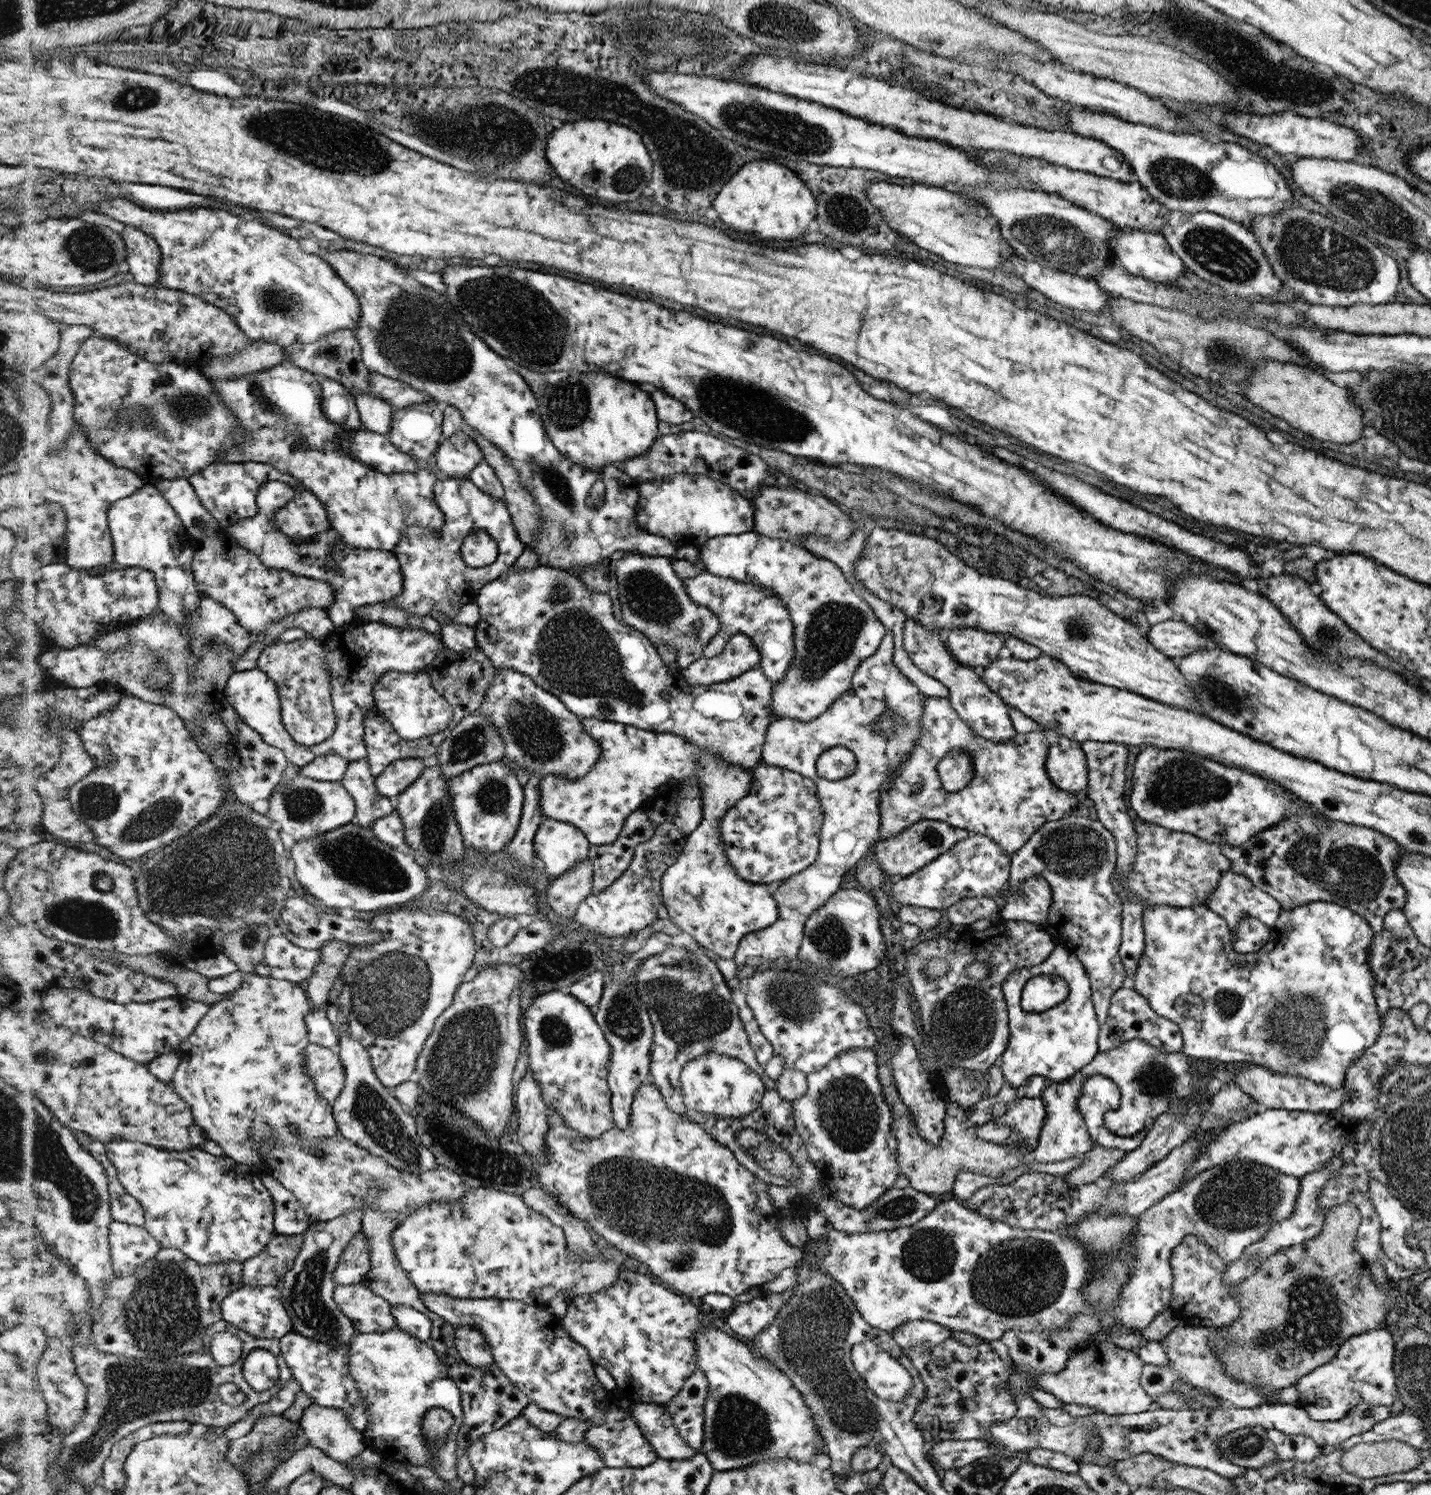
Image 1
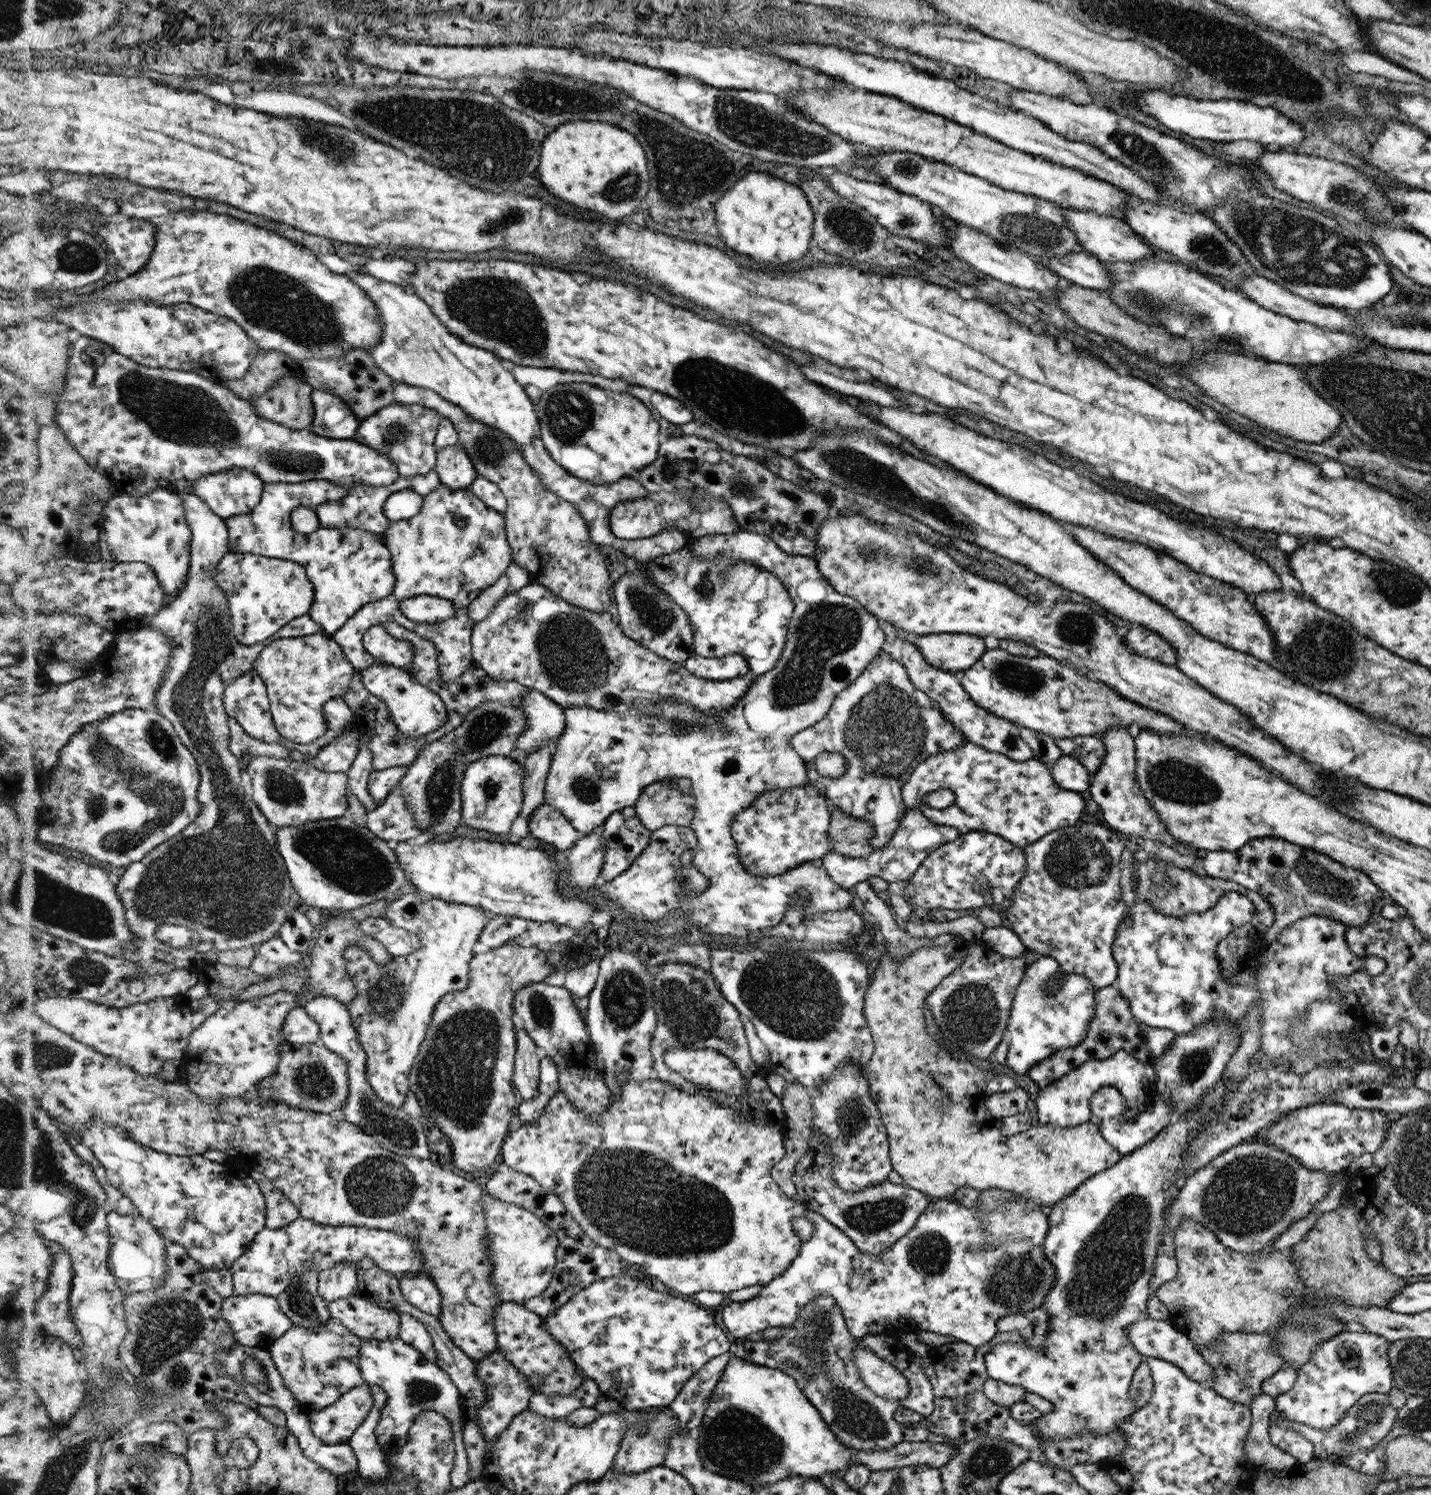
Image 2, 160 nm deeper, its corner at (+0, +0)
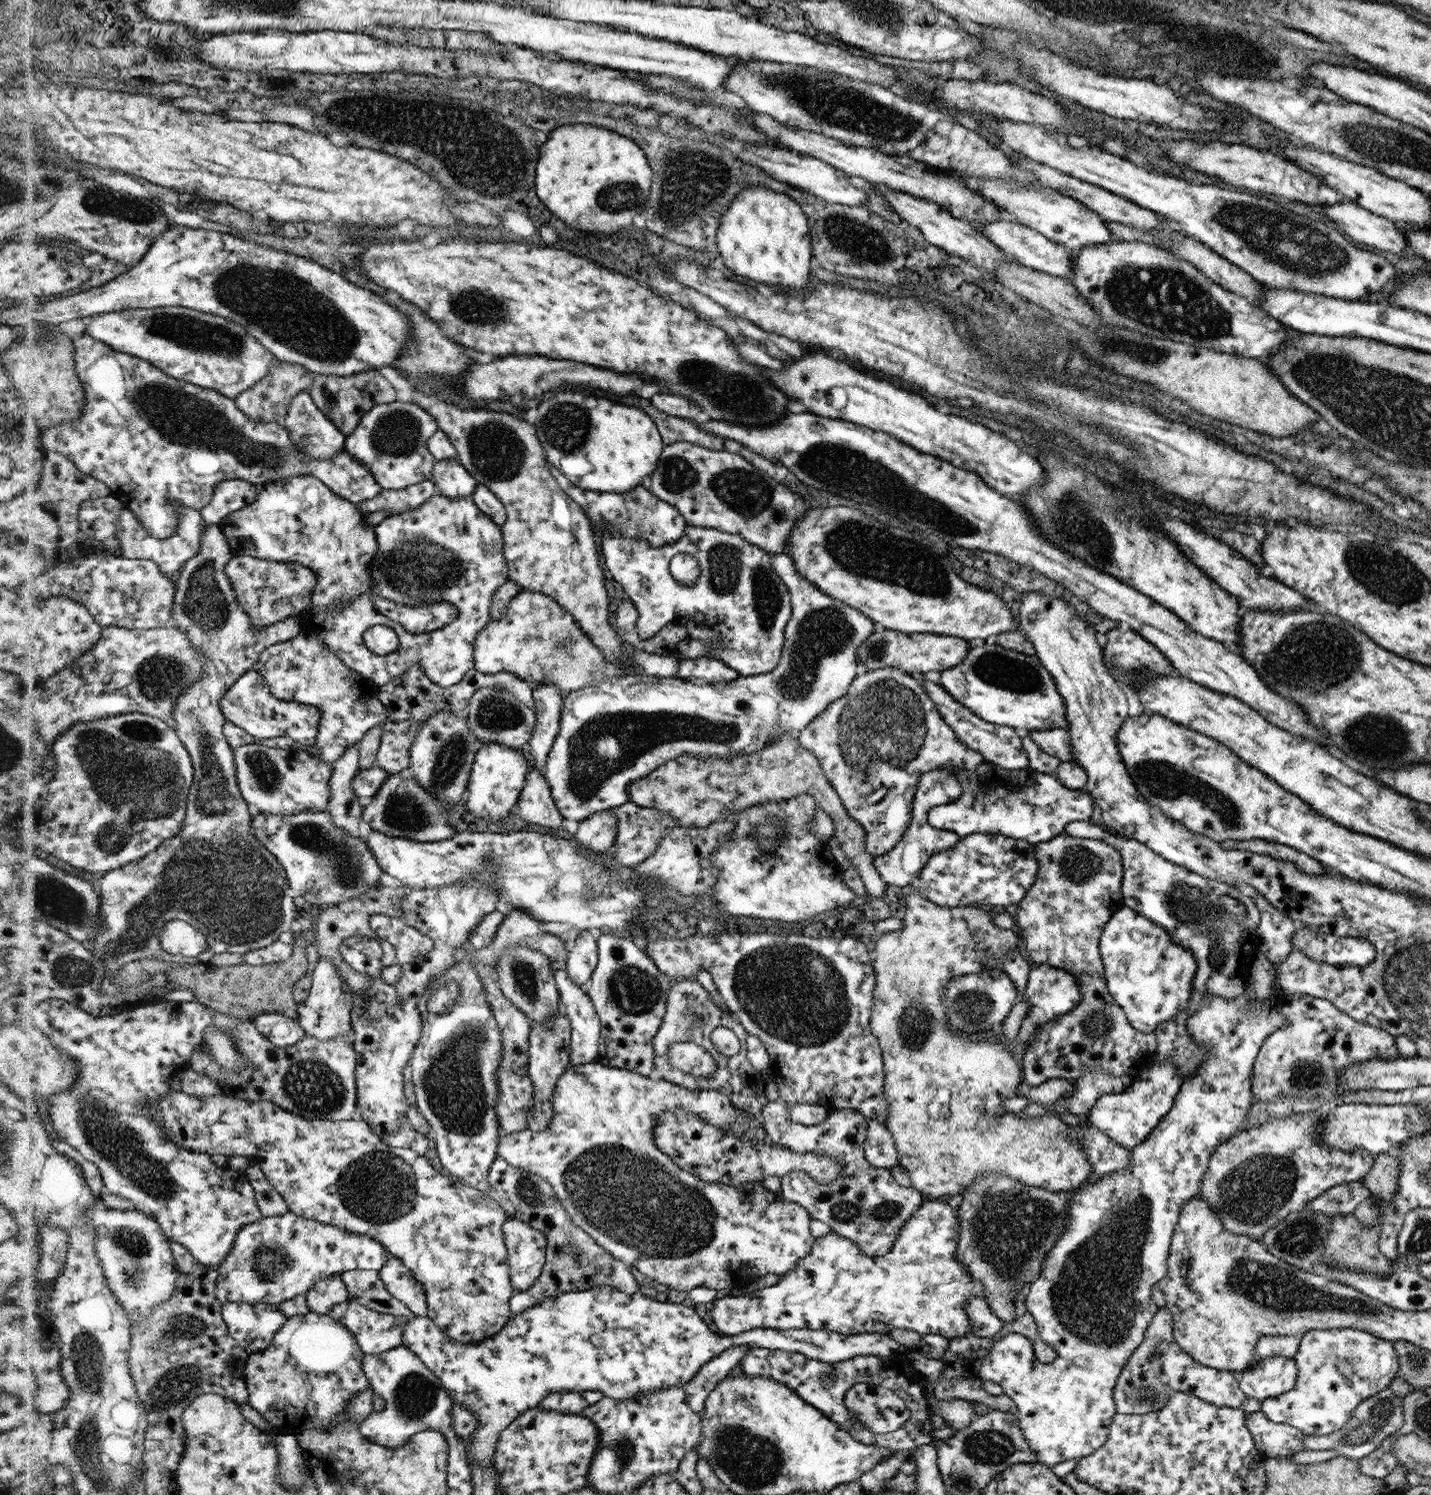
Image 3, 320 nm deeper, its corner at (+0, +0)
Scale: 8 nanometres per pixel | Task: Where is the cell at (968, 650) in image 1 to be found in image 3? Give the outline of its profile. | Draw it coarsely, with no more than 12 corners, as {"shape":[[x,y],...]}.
{"shape":[[874,623],[857,646],[861,672],[941,672],[966,659],[961,637]]}

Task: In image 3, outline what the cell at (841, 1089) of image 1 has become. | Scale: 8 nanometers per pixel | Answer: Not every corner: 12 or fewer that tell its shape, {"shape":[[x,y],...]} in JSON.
{"shape":[[868,1119],[866,1160],[873,1168],[897,1164],[885,1123]]}

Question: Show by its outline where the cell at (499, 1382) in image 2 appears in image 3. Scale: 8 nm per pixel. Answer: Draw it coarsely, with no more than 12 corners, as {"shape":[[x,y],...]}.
{"shape":[[595,1286],[463,1344],[402,1346],[473,1411],[470,1447],[558,1391],[679,1387],[731,1344],[681,1304]]}

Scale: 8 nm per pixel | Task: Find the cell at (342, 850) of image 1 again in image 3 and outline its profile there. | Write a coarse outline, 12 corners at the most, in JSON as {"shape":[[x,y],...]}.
{"shape":[[254,812],[254,835],[315,907],[379,886],[330,813]]}

